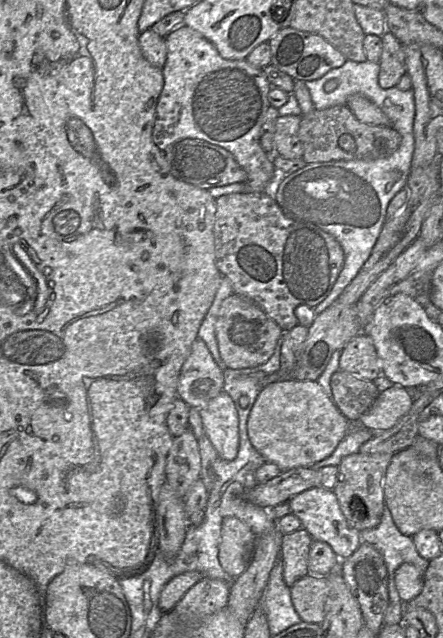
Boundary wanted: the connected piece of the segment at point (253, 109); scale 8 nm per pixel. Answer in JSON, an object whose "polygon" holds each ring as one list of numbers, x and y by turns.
{"polygon":[[179,25,165,37,167,55,163,72,163,88,156,106,156,119,152,131,152,140,160,150,184,138,206,141,230,152,240,167,246,172,245,187,247,193,265,193,274,183,278,183,283,174,276,171,272,156,260,145,260,130,264,116,270,106,268,93,272,85,261,68,250,65,246,59,228,60,219,54,215,46,202,34,187,25]]}

